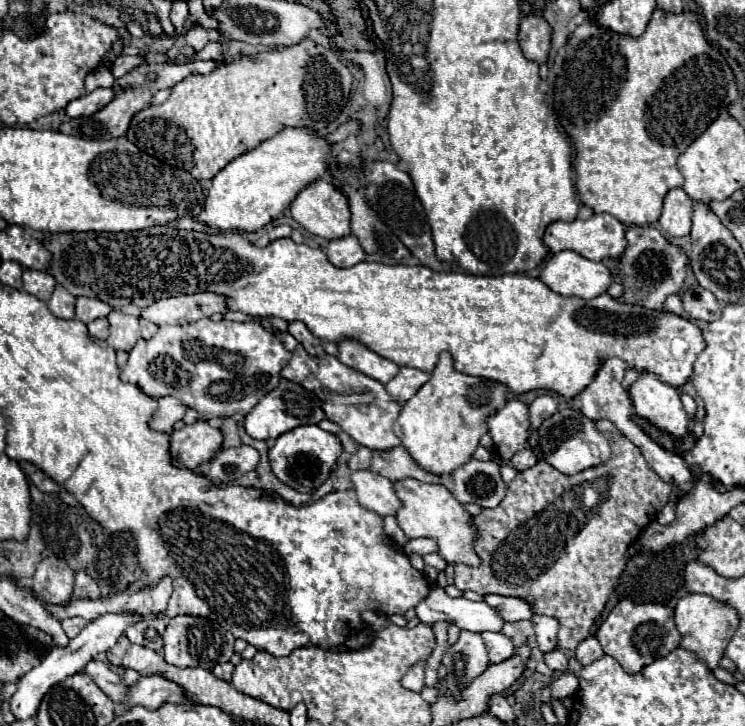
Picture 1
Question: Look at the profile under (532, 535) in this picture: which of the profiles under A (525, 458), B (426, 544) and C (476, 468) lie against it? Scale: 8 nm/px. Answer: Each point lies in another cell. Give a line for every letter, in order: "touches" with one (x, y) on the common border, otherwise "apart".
A: touches (529, 467)
B: apart
C: touches (500, 502)

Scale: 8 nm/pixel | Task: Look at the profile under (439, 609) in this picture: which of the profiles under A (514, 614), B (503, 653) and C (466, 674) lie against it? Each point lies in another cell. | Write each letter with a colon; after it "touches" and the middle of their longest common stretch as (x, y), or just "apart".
A: touches (495, 610)
B: touches (490, 631)
C: touches (470, 631)

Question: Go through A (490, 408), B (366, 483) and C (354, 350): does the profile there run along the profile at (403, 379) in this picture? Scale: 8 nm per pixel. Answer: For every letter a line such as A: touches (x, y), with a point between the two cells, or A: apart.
A: touches (418, 389)
B: apart
C: touches (393, 377)

